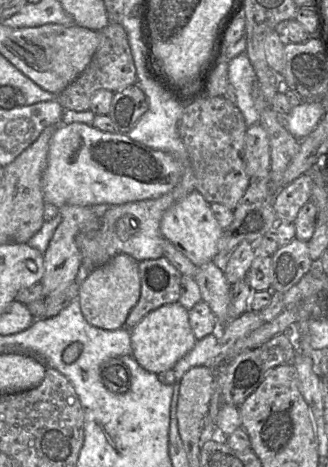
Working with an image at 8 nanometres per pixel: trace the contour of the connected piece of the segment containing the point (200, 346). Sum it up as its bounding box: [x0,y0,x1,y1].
[172,332,220,383]

